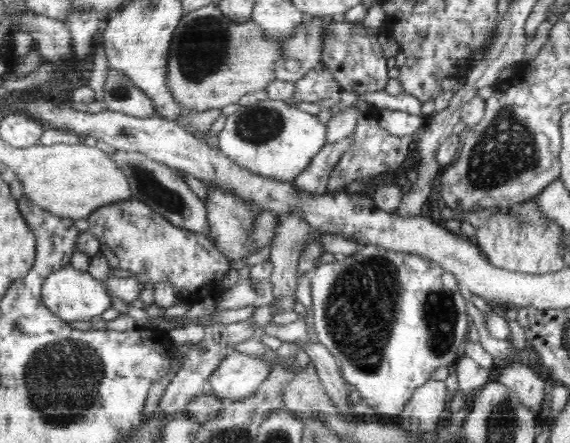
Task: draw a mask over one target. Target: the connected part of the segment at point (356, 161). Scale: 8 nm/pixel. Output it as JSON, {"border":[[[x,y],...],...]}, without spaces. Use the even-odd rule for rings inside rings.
{"border":[[[358,101],[351,108],[359,108],[360,115],[357,116],[357,126],[353,133],[353,141],[342,153],[338,164],[334,167],[330,178],[328,178],[328,192],[339,192],[344,190],[351,182],[370,182],[384,173],[394,172],[406,160],[410,144],[416,141],[416,135],[396,136],[379,126],[377,116],[379,111],[373,106],[365,105]]]}

